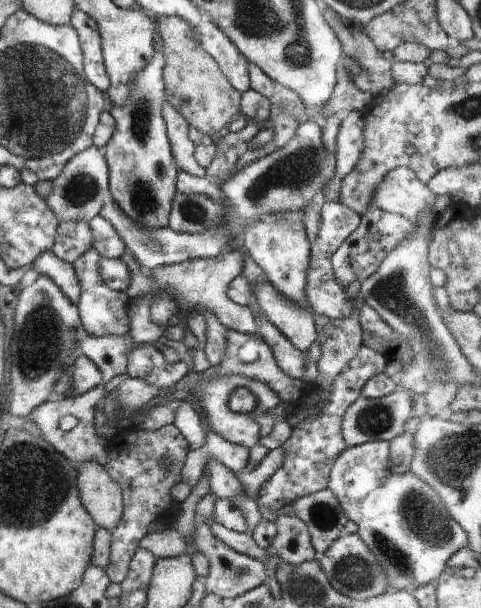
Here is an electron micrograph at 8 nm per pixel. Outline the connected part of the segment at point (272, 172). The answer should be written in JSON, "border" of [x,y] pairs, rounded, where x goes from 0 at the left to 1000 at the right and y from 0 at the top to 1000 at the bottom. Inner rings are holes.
{"border":[[[322,82],[320,89],[308,94],[301,112],[293,112],[281,132],[272,135],[264,168],[256,174],[227,171],[227,188],[239,197],[239,217],[214,248],[191,238],[160,250],[131,273],[127,286],[108,298],[110,314],[94,332],[125,365],[185,365],[206,354],[239,375],[239,382],[256,395],[264,413],[252,421],[252,428],[272,451],[268,470],[256,482],[270,492],[264,503],[268,551],[283,567],[312,567],[341,551],[347,538],[318,531],[310,507],[331,480],[347,480],[376,497],[380,510],[410,507],[418,512],[430,543],[447,536],[447,523],[474,541],[468,589],[455,595],[447,612],[464,618],[509,618],[555,632],[563,643],[580,651],[584,664],[572,674],[580,681],[584,671],[599,671],[601,666],[624,661],[638,635],[630,632],[632,625],[601,622],[584,612],[563,572],[547,556],[530,549],[536,536],[530,526],[538,531],[538,520],[547,518],[538,510],[530,470],[557,464],[557,459],[547,441],[514,418],[514,408],[505,401],[505,378],[530,362],[590,354],[622,355],[644,332],[651,332],[655,319],[672,317],[680,303],[701,288],[696,250],[684,250],[676,243],[667,202],[657,196],[617,204],[605,232],[586,243],[561,237],[547,240],[543,247],[514,247],[505,257],[493,255],[489,240],[472,243],[472,250],[459,250],[462,225],[443,217],[435,220],[435,227],[447,238],[447,255],[428,280],[430,291],[412,294],[389,286],[385,280],[370,278],[364,268],[337,191],[339,171],[345,168],[343,109],[343,92],[335,84]],[[462,324],[472,329],[472,336],[453,332]],[[497,451],[505,451],[518,464],[518,505],[495,503],[470,484],[476,467]]]}

